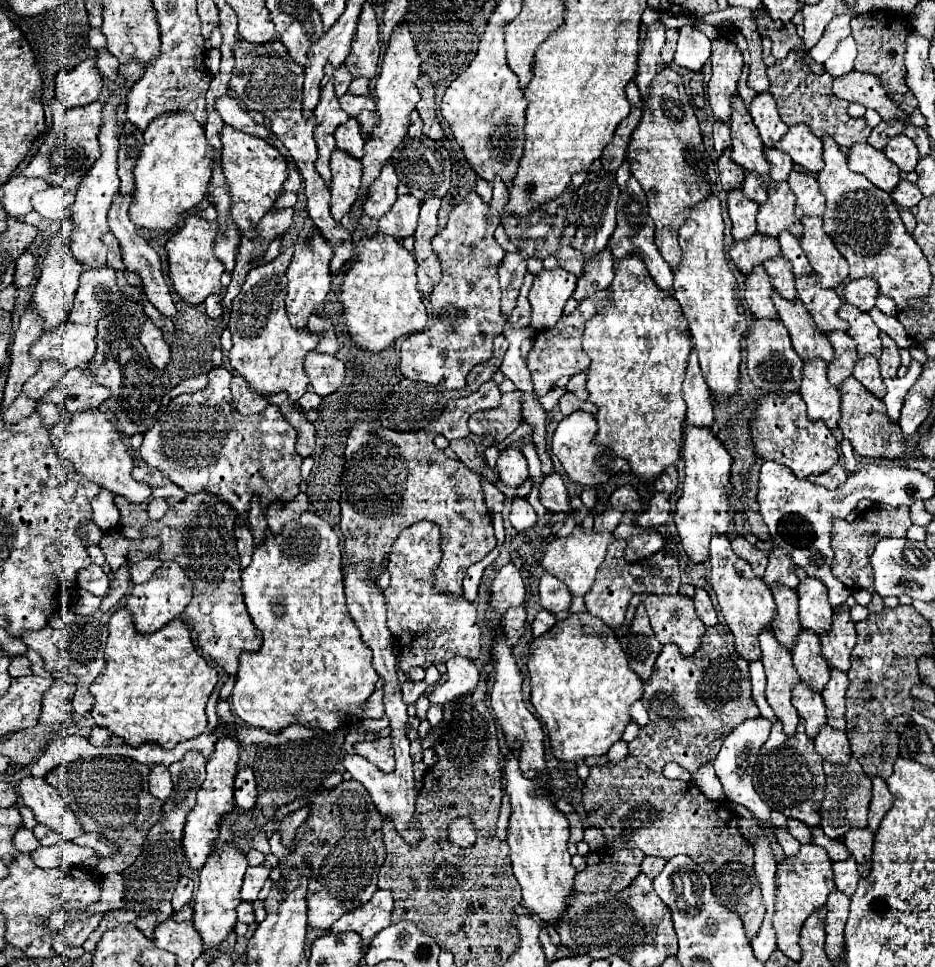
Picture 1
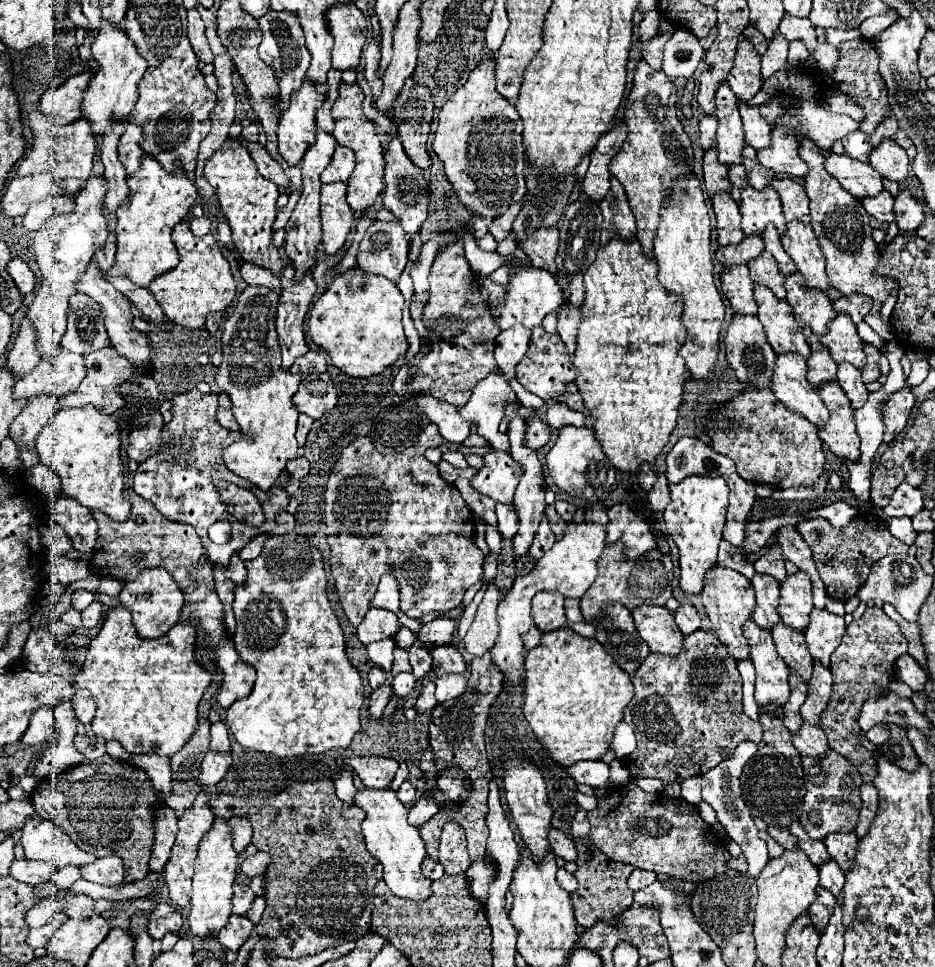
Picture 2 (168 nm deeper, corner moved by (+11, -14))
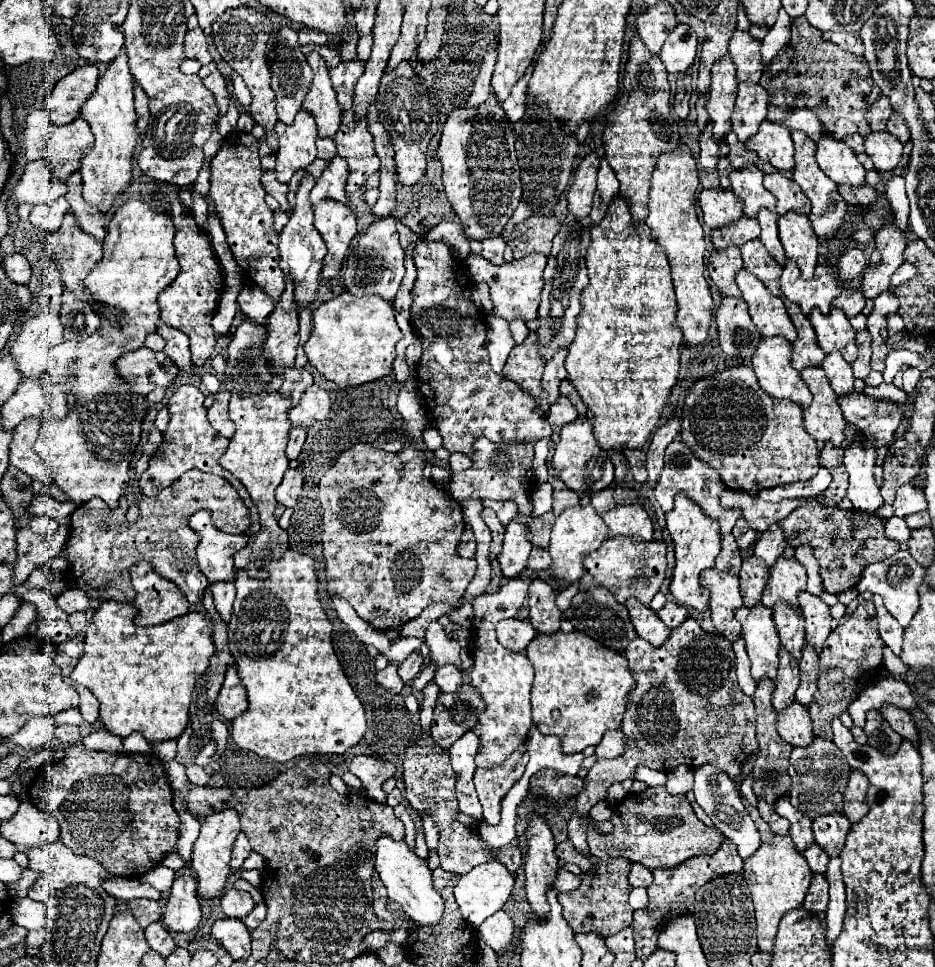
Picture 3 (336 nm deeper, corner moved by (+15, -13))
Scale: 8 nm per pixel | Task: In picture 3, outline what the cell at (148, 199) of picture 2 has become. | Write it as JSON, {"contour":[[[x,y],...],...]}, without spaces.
{"contour":[[[132,197],[124,201],[116,213],[110,219],[108,225],[108,235],[104,239],[104,255],[100,263],[88,273],[86,277],[86,287],[88,295],[92,301],[100,301],[112,307],[118,307],[122,311],[122,321],[106,321],[102,319],[102,327],[86,337],[84,341],[64,341],[56,347],[56,369],[46,373],[50,375],[72,375],[70,379],[70,401],[68,401],[68,415],[64,419],[50,419],[44,421],[38,433],[38,441],[34,445],[34,451],[46,461],[50,467],[54,483],[76,503],[88,503],[92,497],[100,497],[102,501],[108,503],[110,509],[118,507],[118,499],[126,495],[126,485],[130,481],[128,477],[128,467],[130,459],[134,455],[134,449],[140,441],[140,423],[146,413],[144,397],[136,395],[130,385],[120,379],[120,375],[114,369],[114,361],[126,353],[140,349],[144,345],[144,339],[148,333],[156,331],[156,323],[160,317],[158,309],[158,293],[166,289],[178,275],[178,259],[174,253],[174,223],[170,215],[166,213],[166,207],[160,205],[158,199],[142,199],[142,197]]]}

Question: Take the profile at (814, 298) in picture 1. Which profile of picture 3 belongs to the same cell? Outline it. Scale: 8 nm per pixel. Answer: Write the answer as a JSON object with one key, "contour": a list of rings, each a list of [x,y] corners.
{"contour":[[[828,257],[827,260],[820,259],[816,275],[808,281],[800,277],[798,265],[788,261],[780,277],[780,287],[782,287],[782,297],[800,305],[806,317],[814,307],[818,307],[824,315],[828,315],[832,299],[842,293],[842,285],[834,273],[833,257]]]}

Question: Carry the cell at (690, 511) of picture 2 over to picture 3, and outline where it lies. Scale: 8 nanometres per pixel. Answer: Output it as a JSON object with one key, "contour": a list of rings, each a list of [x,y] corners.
{"contour":[[[680,491],[680,495],[676,495],[674,499],[674,509],[666,513],[666,527],[676,549],[676,567],[670,583],[670,593],[678,599],[678,603],[694,607],[696,611],[706,611],[710,593],[702,589],[700,573],[706,567],[714,567],[714,559],[720,553],[722,539],[718,523],[716,519],[708,519],[708,515],[704,515],[704,511],[700,511],[700,507],[696,507],[696,503],[692,503],[692,499],[688,499],[688,495]]]}

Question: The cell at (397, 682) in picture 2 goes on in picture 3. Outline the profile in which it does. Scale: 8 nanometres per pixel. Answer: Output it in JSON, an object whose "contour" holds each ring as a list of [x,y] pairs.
{"contour":[[[412,653],[400,667],[398,667],[398,675],[404,683],[410,683],[418,673],[420,673],[420,667],[424,665],[424,659],[418,655],[418,653]]]}

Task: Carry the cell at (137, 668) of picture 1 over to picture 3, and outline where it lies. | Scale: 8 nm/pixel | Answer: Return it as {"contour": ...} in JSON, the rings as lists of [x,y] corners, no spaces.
{"contour":[[[102,601],[92,617],[92,623],[86,629],[84,655],[72,669],[70,677],[86,685],[100,701],[100,721],[112,735],[128,737],[132,733],[142,733],[150,745],[178,739],[180,731],[184,731],[188,723],[188,707],[192,703],[196,677],[206,671],[210,657],[214,655],[210,623],[198,611],[154,627],[136,627],[132,619],[134,607],[130,603]]]}

